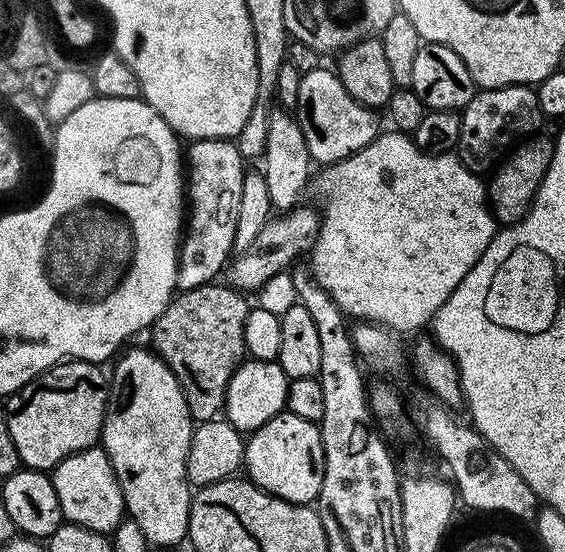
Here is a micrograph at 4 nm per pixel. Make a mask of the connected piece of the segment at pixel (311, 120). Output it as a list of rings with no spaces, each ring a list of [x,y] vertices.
[[[321,65],[316,71],[306,72],[300,76],[298,85],[298,105],[294,108],[298,125],[302,125],[302,137],[306,137],[306,149],[310,149],[313,164],[327,165],[337,163],[366,145],[375,141],[381,134],[382,126],[376,120],[377,112],[370,107],[363,107],[342,85],[335,70],[327,71]]]

